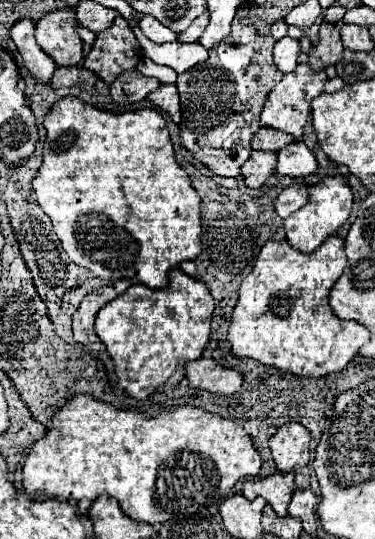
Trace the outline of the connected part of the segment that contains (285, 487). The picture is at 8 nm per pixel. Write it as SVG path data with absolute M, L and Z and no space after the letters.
M277 471L263 479L249 479L243 483L243 495L247 499L263 497L275 509L277 515L287 515L287 505L291 501L293 489L293 473L283 471Z

